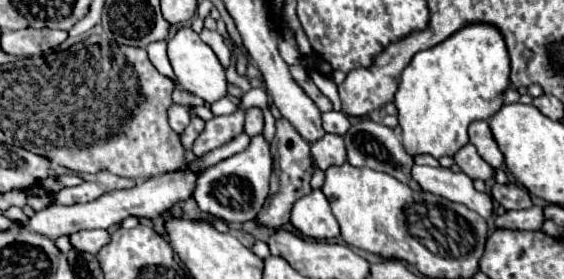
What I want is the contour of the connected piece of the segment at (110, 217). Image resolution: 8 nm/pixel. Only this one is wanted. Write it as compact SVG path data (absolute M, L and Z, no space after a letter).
M178 169L174 173L150 177L144 183L136 185L134 189L108 191L108 195L102 195L100 199L96 199L92 203L78 203L78 205L68 205L68 207L66 205L50 205L44 211L36 211L36 215L30 217L30 221L22 229L46 235L48 239L56 239L60 235L72 235L82 229L112 229L112 227L120 225L120 221L126 219L128 215L154 219L154 217L164 215L174 203L180 203L180 201L192 197L194 185L196 185L196 175L192 175L190 171Z

